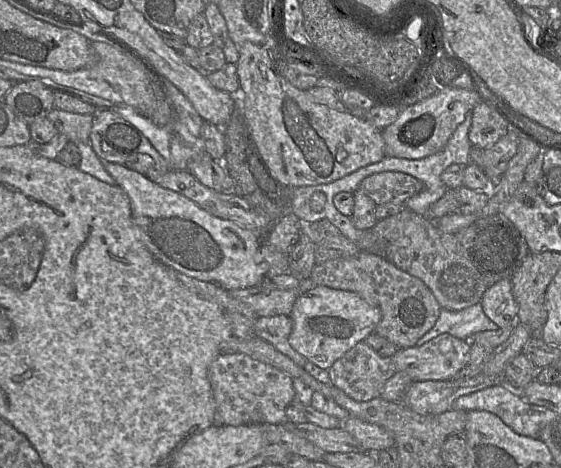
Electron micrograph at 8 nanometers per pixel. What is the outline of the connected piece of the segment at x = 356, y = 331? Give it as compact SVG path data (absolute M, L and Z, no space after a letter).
M315 286L299 295L290 317L293 320L290 345L311 363L329 369L337 359L374 332L381 320L381 312L354 292Z

